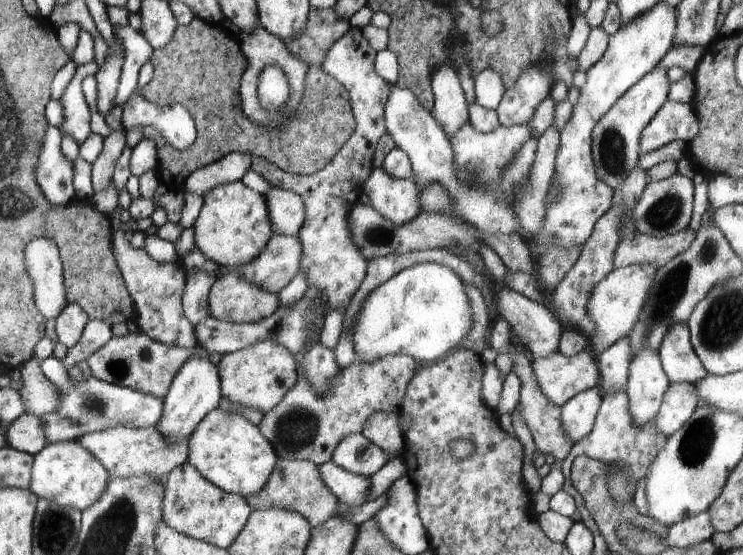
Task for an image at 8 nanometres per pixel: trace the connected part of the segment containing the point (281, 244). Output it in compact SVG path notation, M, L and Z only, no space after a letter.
M272 235L266 246L250 262L231 267L218 267L215 278L221 279L230 271L234 271L250 284L278 294L292 277L297 275L301 244L297 236Z

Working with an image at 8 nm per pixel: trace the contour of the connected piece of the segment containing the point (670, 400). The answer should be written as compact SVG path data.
M670 383L663 396L663 403L655 416L657 429L667 438L680 430L699 405L696 383Z

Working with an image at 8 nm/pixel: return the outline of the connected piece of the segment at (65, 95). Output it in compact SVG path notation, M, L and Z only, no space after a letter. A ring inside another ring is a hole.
M95 62L77 67L74 76L59 98L63 108L64 120L58 130L61 132L62 139L72 138L78 146L82 146L92 133L90 131L90 110L85 101L81 84L87 76L95 76L97 70Z

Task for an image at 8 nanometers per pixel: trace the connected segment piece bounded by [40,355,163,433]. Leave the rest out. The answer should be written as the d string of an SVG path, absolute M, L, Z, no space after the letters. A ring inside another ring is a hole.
M53 355L40 363L40 370L57 394L57 405L54 412L81 427L84 433L117 426L145 429L155 427L160 420L163 411L163 398L156 398L128 387L115 385L94 376L83 381L73 381L65 366Z

